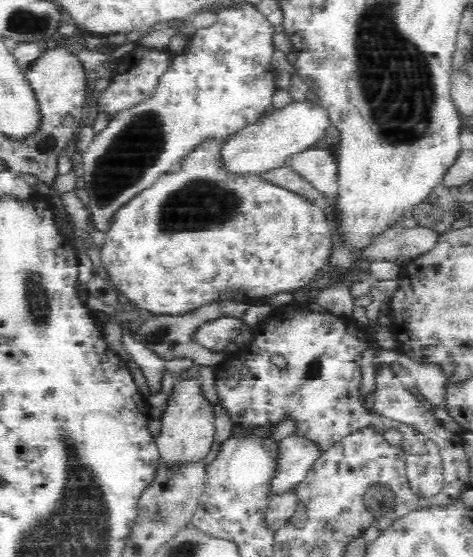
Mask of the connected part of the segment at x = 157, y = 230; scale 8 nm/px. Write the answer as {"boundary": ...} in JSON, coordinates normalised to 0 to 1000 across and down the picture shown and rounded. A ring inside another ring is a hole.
{"boundary":[[[455,253],[438,255],[427,262],[421,262],[412,271],[404,273],[395,278],[393,284],[387,284],[387,289],[376,303],[370,307],[351,311],[340,318],[332,320],[332,325],[326,325],[319,330],[319,336],[313,336],[307,343],[300,343],[298,348],[288,350],[266,370],[260,370],[256,377],[249,379],[249,384],[241,390],[243,397],[233,404],[233,413],[224,418],[224,427],[220,431],[220,438],[211,447],[211,472],[209,476],[218,478],[218,483],[226,487],[230,492],[228,501],[235,503],[235,508],[243,512],[252,524],[252,531],[256,539],[277,551],[290,551],[294,555],[302,555],[302,558],[313,558],[326,566],[389,566],[402,564],[408,558],[416,558],[416,555],[425,555],[425,551],[442,551],[442,548],[455,548],[455,544],[476,542],[482,544],[548,544],[560,540],[575,530],[584,530],[590,526],[619,526],[622,521],[636,519],[649,515],[653,508],[658,508],[658,501],[670,494],[670,487],[674,483],[687,479],[687,465],[691,465],[691,454],[696,454],[696,440],[700,440],[700,415],[702,402],[700,393],[693,390],[691,379],[685,373],[677,373],[668,370],[664,364],[658,364],[651,357],[645,357],[638,350],[619,346],[603,338],[584,334],[581,330],[569,329],[558,321],[548,320],[543,312],[510,312],[497,311],[495,307],[484,307],[478,302],[476,287],[471,285],[469,259],[463,259]]]}

